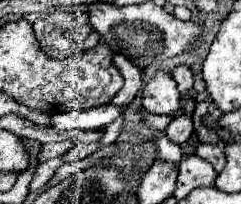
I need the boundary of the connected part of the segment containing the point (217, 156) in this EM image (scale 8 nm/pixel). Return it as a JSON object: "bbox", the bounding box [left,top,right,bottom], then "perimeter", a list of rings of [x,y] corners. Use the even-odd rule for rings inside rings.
{"bbox":[195,143,225,173],"perimeter":[[[201,143],[195,153],[197,153],[199,157],[207,159],[217,173],[225,167],[225,153],[223,153],[223,149],[221,149],[219,145],[203,145],[203,143]]]}

